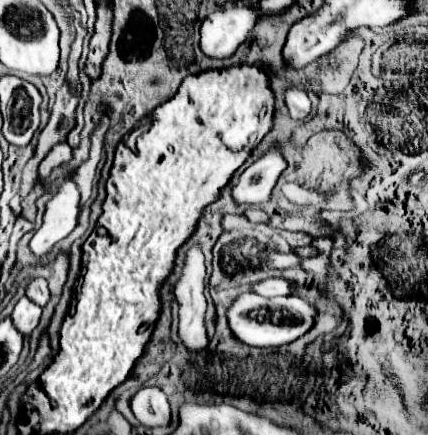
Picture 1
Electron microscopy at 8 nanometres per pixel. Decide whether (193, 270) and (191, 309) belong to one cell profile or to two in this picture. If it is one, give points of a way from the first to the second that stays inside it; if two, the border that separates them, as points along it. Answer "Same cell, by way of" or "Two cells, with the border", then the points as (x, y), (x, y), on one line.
Same cell, by way of (193, 308)

